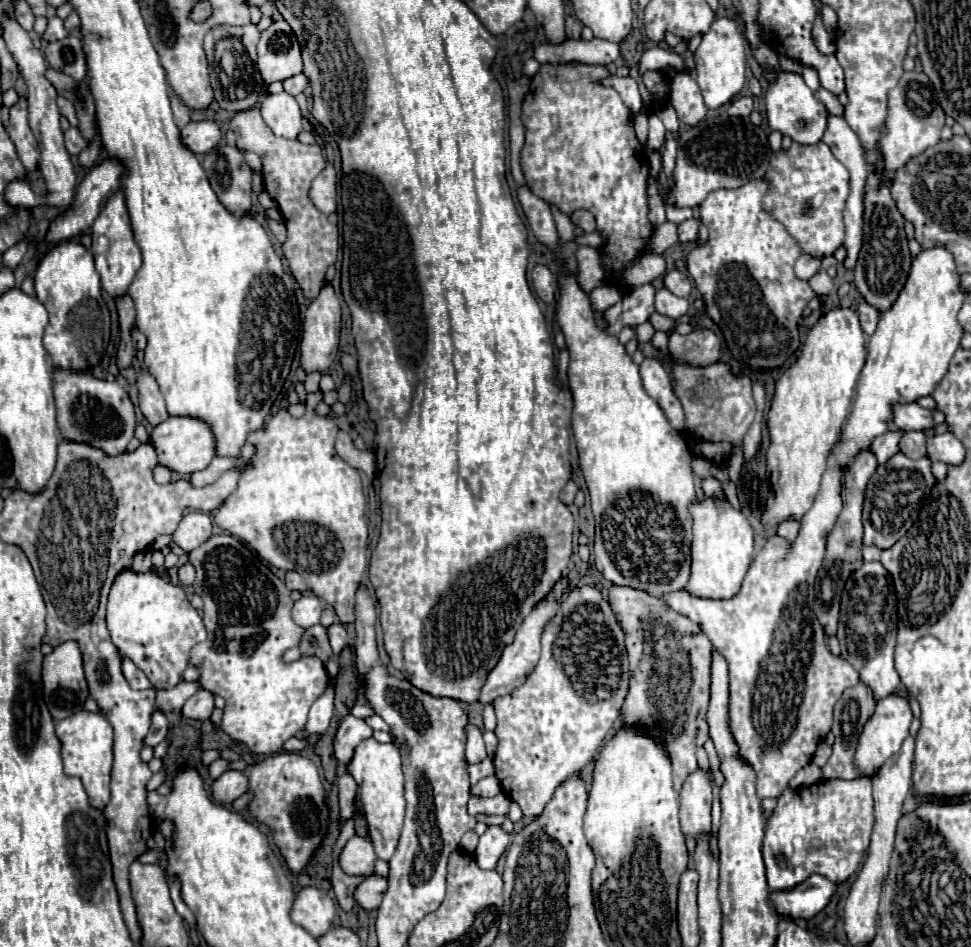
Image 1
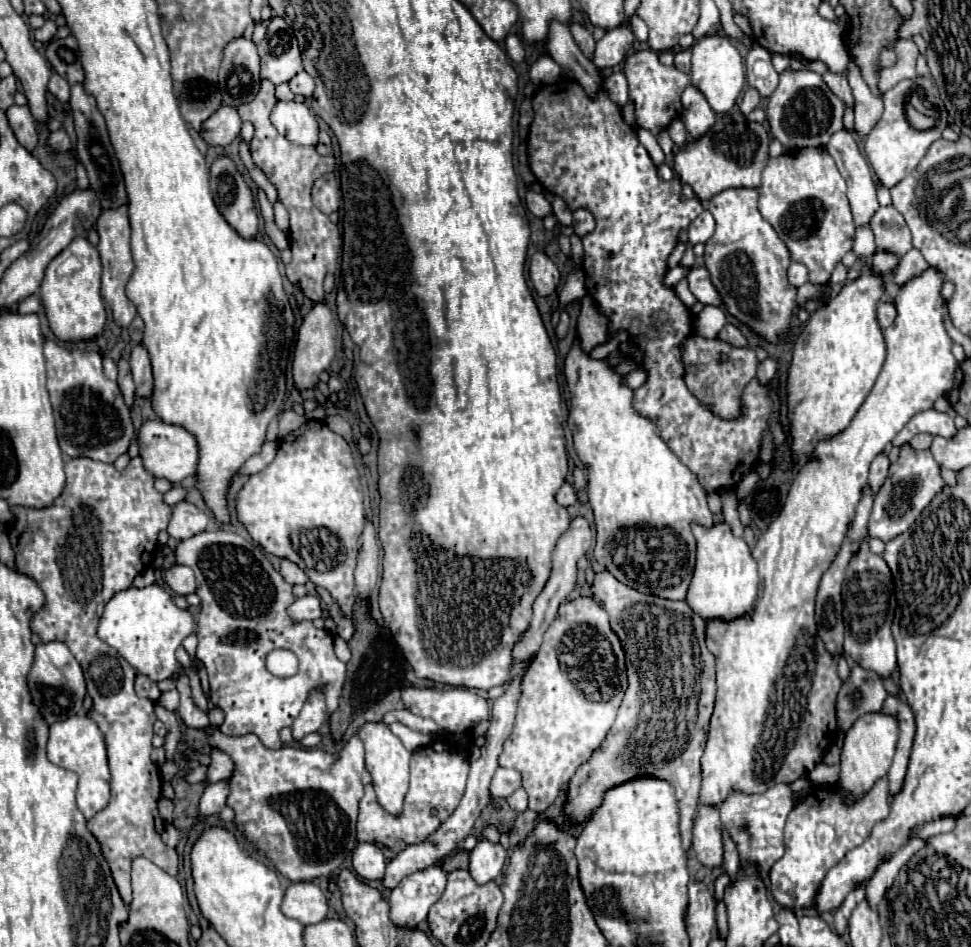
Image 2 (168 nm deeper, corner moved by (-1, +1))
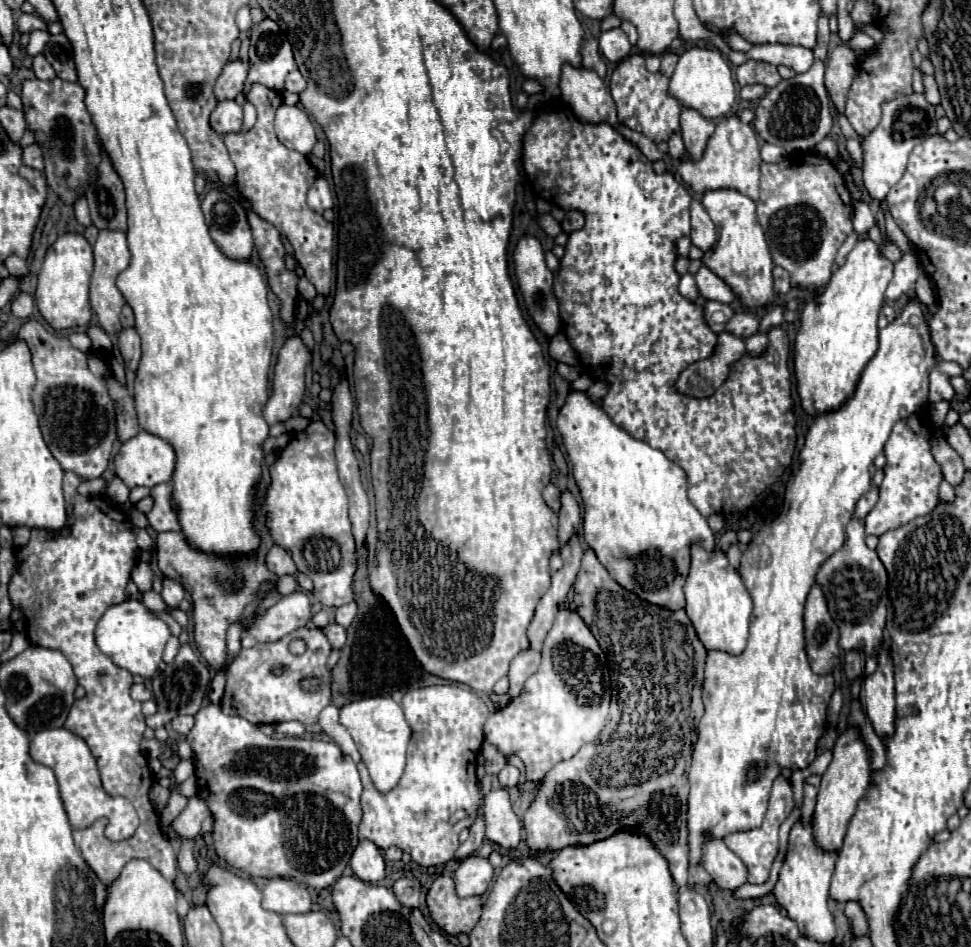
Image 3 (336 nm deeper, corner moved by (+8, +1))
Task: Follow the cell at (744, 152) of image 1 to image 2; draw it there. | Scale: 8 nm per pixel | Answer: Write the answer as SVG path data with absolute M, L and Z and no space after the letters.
M733 107L725 115L719 115L713 129L705 135L687 143L677 155L673 169L679 179L695 191L697 199L709 201L713 195L729 189L729 187L759 187L761 173L769 159L769 135L761 123L749 125L747 117Z

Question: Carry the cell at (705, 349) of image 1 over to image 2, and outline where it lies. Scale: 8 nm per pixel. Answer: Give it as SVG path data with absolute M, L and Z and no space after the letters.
M725 325L725 327L719 331L717 339L719 339L719 341L725 341L725 343L729 343L729 345L733 345L733 347L745 347L745 345L747 345L745 337L741 335L741 331L739 331L735 325Z

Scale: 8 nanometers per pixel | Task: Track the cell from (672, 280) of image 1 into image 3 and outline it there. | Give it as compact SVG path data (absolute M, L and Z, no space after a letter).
M702 267L696 273L696 285L702 297L706 297L708 301L720 301L720 303L732 303L736 299L736 293L730 289L730 285L720 279L714 271L710 271L708 267Z

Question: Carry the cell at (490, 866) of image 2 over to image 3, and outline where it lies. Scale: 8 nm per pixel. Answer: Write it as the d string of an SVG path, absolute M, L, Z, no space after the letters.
M470 855L464 861L460 861L460 865L454 873L456 895L462 899L474 897L474 895L484 895L490 887L492 877L494 877L494 869L488 863L488 859Z

